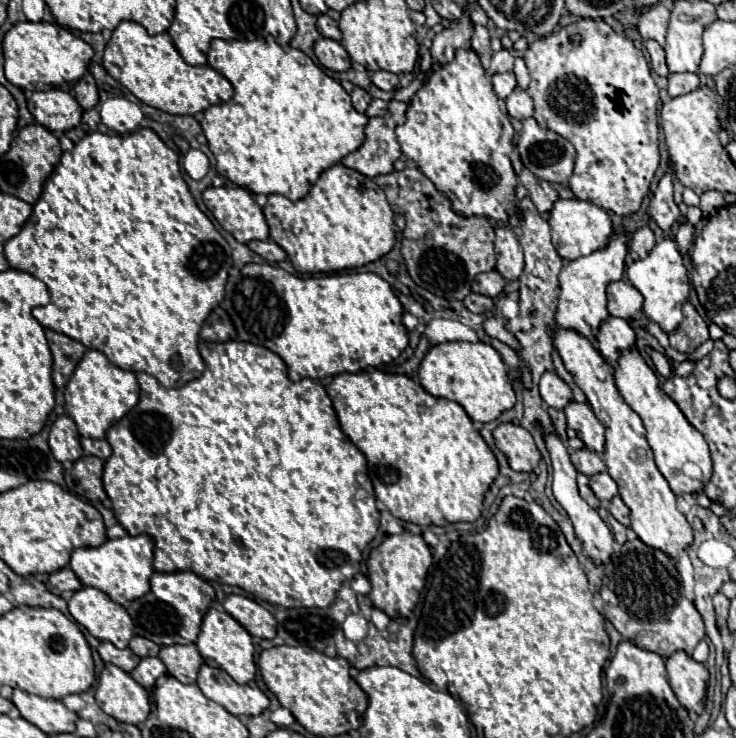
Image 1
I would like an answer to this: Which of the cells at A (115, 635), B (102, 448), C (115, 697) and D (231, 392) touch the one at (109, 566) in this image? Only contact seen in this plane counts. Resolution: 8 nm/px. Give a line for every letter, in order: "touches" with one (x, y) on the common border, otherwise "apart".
A: touches (105, 594)
B: apart
C: apart
D: touches (153, 548)

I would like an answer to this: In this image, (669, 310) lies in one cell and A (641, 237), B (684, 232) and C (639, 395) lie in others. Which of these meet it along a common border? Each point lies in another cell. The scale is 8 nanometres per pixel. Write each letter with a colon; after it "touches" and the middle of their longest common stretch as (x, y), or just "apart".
A: touches (650, 251)
B: touches (677, 247)
C: apart

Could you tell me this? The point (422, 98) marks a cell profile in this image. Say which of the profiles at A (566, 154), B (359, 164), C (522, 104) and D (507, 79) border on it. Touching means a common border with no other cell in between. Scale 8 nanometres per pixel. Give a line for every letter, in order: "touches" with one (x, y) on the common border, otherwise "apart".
A: touches (515, 143)
B: touches (395, 132)
C: touches (505, 111)
D: touches (494, 90)

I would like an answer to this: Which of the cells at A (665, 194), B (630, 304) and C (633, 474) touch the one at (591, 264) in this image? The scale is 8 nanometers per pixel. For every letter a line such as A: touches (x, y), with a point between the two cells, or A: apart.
A: apart
B: touches (606, 295)
C: touches (575, 331)

